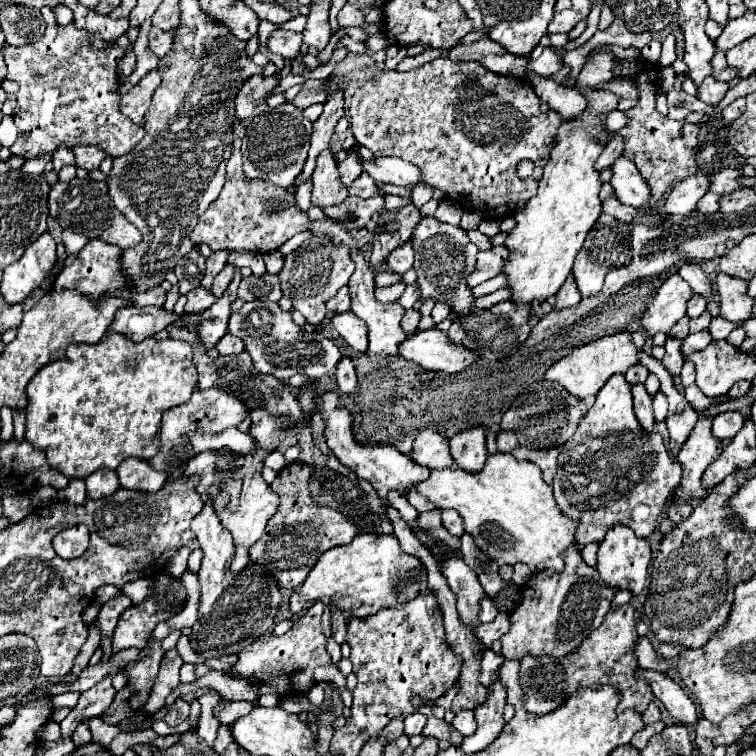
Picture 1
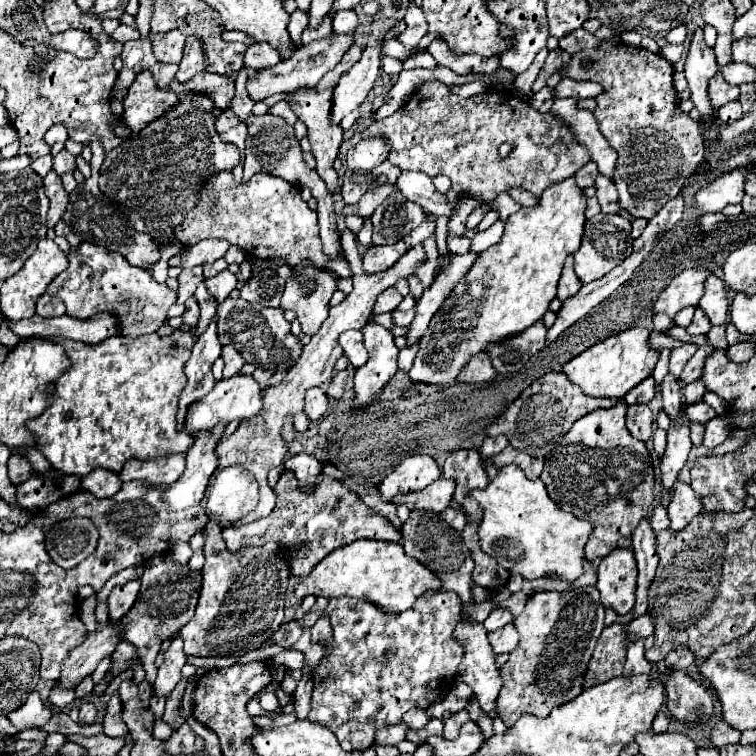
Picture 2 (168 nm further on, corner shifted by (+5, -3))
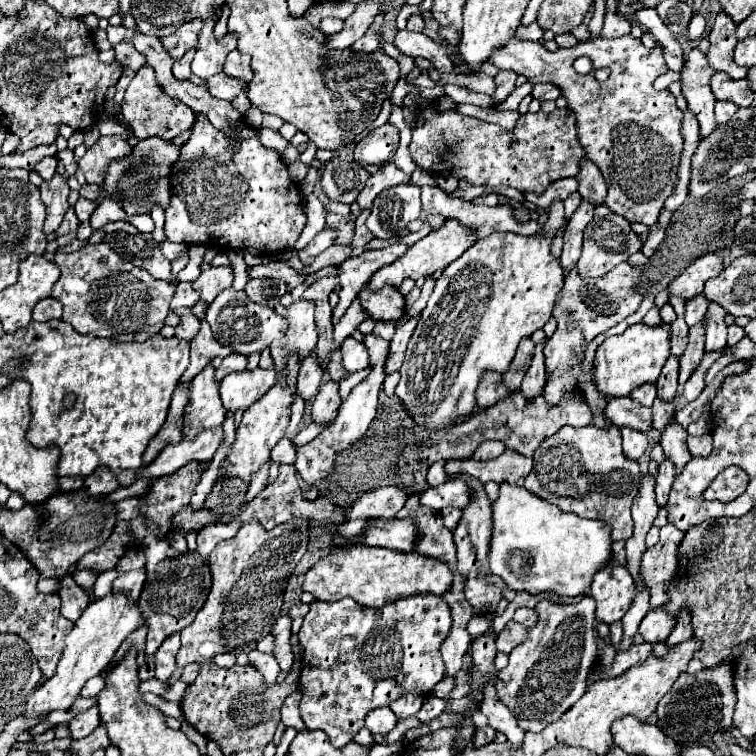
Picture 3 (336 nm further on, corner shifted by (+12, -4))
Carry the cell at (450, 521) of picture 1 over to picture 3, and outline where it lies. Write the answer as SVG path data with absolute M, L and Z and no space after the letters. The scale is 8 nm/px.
M448 507L448 509L442 509L440 515L442 515L442 519L444 519L444 525L446 525L450 531L454 531L454 527L458 525L458 521L460 521L460 517L462 517L462 511L456 509L456 507Z

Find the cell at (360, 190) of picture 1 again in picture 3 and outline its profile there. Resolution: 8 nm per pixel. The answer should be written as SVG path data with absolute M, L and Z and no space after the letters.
M336 159L324 165L320 185L330 201L352 205L368 177L368 171L364 171L356 161Z

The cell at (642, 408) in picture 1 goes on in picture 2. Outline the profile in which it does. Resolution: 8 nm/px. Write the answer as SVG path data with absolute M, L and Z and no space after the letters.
M627 406L627 430L637 440L649 440L653 434L653 414L649 406Z

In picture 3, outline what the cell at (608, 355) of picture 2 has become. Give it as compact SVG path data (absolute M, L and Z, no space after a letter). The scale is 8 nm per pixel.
M636 323L628 327L622 335L608 337L596 349L596 389L610 397L628 397L630 391L644 383L656 383L660 371L670 357L670 325L648 327L646 323Z

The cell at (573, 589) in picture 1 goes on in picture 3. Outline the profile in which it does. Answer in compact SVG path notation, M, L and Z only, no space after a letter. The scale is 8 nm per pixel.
M584 597L576 605L552 605L550 601L540 601L536 605L538 625L528 629L528 639L510 653L508 667L498 671L496 683L494 683L496 693L500 701L512 711L512 715L516 717L518 725L524 731L540 733L546 725L560 719L584 695L586 679L592 665L596 663L596 651L598 651L596 635L594 635L594 625L596 625L594 607L596 603L592 597Z

